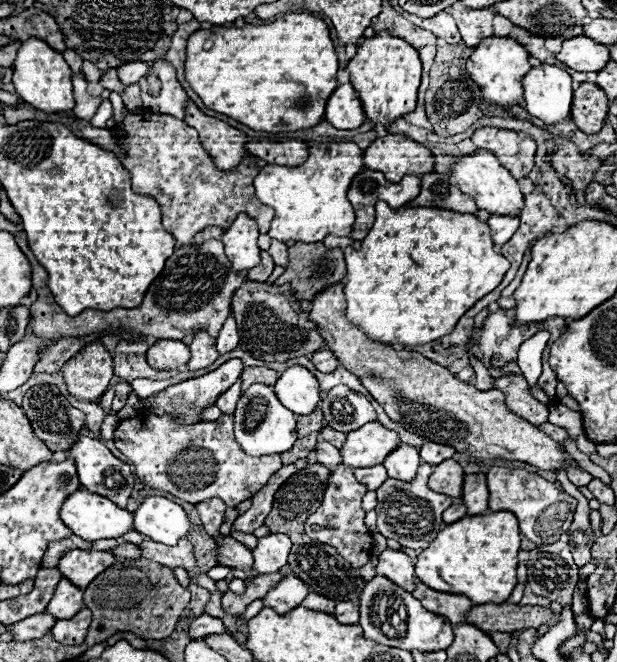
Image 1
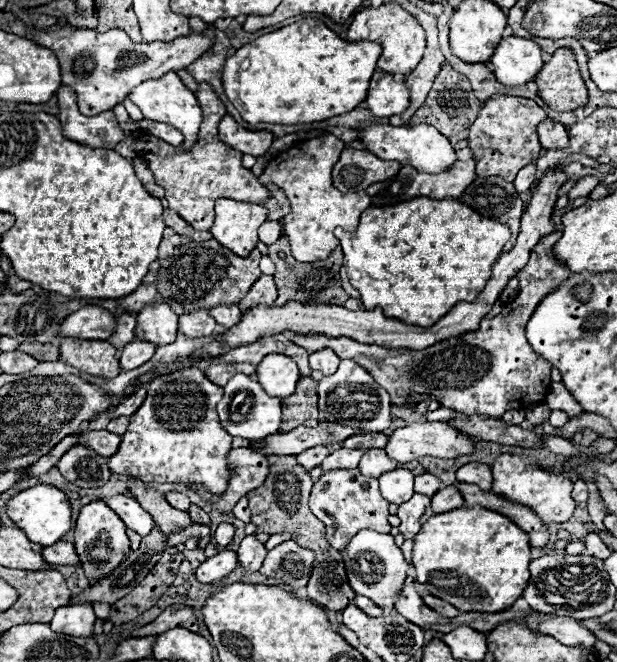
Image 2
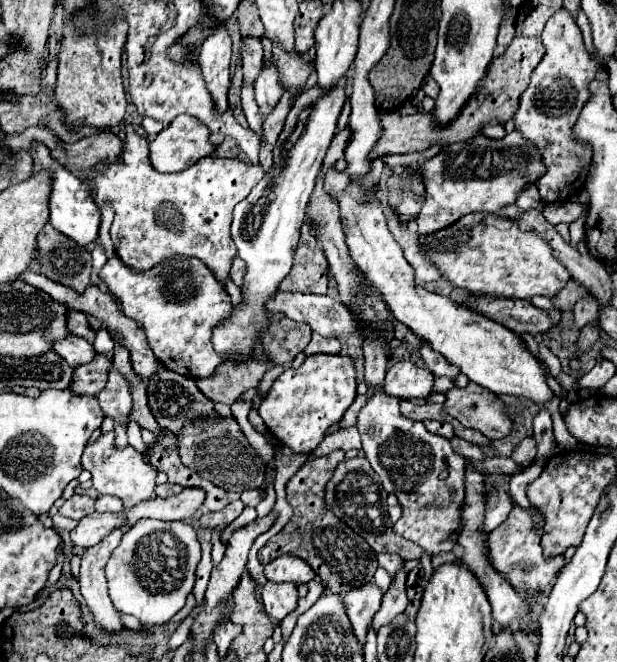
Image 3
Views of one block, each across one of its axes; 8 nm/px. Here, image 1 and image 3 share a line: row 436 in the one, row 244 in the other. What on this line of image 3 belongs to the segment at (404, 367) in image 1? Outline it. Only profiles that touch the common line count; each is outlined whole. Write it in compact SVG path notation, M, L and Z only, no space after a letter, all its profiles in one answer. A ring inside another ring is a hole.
M468 214L436 234L422 236L420 244L426 256L440 268L442 276L472 294L520 300L534 296L552 298L570 280L570 272L556 260L550 244L538 234L522 232L514 220L488 218L476 224L474 214Z

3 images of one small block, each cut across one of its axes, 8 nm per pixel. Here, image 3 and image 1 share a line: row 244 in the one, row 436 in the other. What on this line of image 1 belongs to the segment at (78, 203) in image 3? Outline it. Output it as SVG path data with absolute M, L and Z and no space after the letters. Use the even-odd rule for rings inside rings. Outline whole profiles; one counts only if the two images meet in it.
M80 434L78 442L68 450L68 456L74 458L74 462L76 462L82 488L86 488L88 492L96 492L96 494L100 494L100 496L104 496L104 498L116 502L116 506L126 508L128 498L130 498L130 494L132 494L132 488L134 488L134 474L132 474L132 470L130 470L128 464L120 462L120 460L104 446L104 442Z

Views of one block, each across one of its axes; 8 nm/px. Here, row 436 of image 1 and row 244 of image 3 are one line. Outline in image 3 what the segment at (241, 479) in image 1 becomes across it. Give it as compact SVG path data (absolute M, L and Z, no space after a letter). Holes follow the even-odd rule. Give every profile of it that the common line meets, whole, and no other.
M26 128L18 135L4 134L1 142L12 148L26 150L30 152L32 142L46 144L52 158L56 158L66 170L76 174L80 180L88 180L88 184L96 192L96 202L112 202L114 206L114 222L110 228L110 238L116 248L116 256L128 264L136 272L146 272L152 266L158 266L164 260L170 260L174 256L186 256L186 258L198 258L202 260L214 276L220 280L224 286L226 280L230 278L230 266L232 260L236 258L236 246L230 238L230 222L232 222L232 210L238 202L242 202L250 190L262 180L264 170L260 164L244 164L240 160L228 160L228 158L200 158L194 166L182 172L174 174L162 174L156 172L154 166L148 162L148 140L138 136L134 130L126 132L126 140L122 142L116 134L112 132L102 132L94 134L88 138L82 138L74 144L64 144L62 140L54 138L46 128ZM96 164L108 164L102 170L96 170Z

